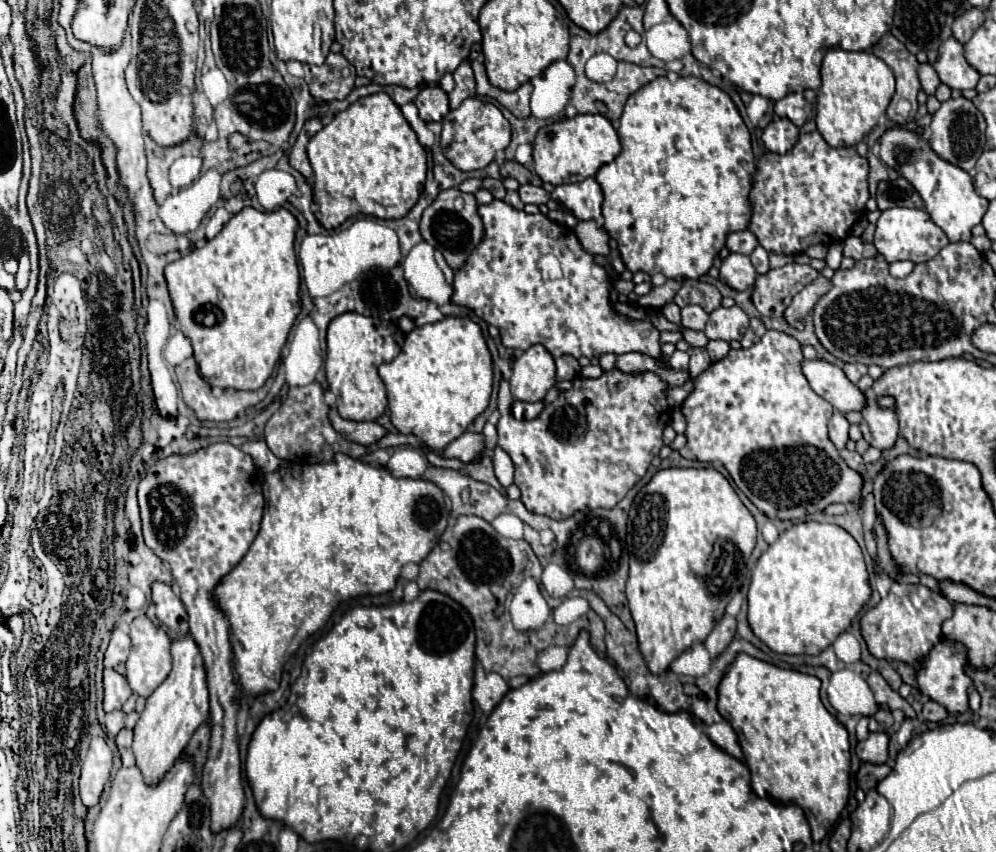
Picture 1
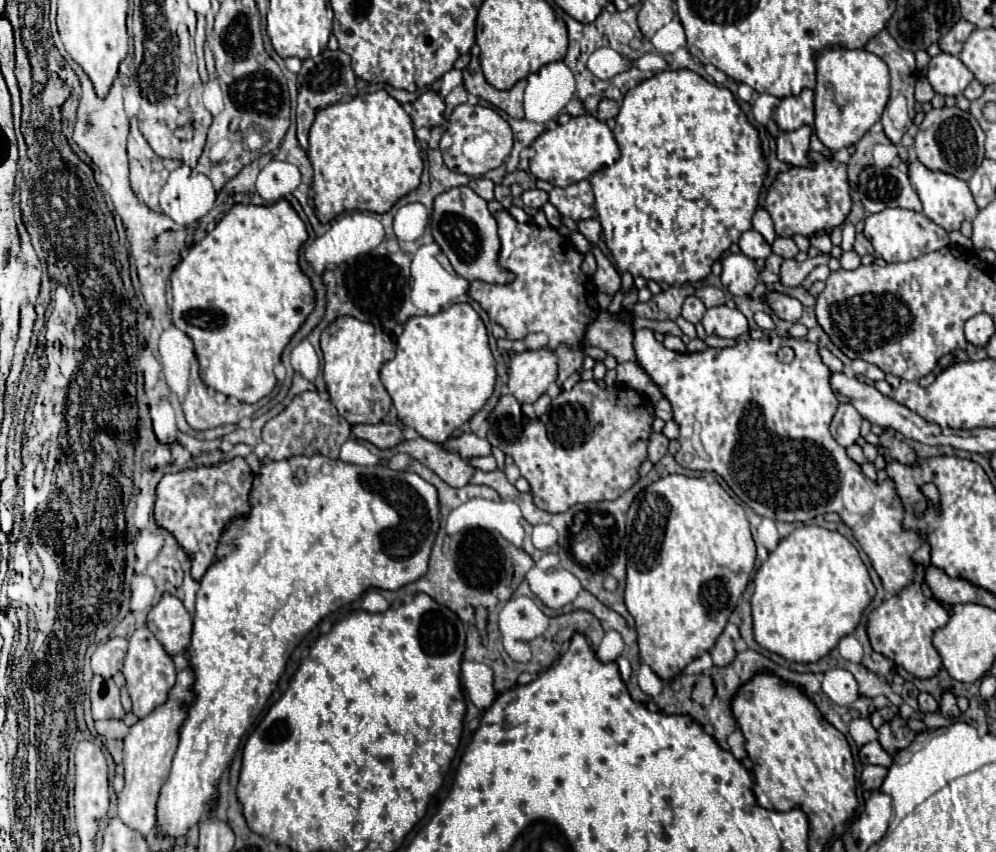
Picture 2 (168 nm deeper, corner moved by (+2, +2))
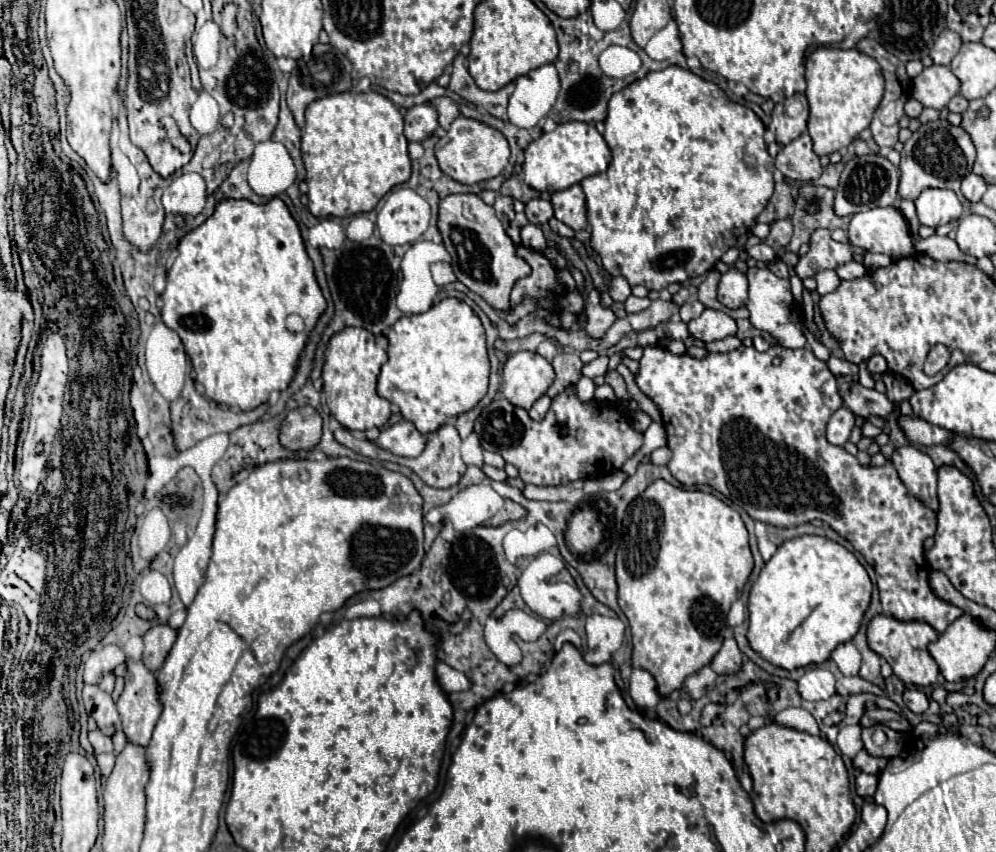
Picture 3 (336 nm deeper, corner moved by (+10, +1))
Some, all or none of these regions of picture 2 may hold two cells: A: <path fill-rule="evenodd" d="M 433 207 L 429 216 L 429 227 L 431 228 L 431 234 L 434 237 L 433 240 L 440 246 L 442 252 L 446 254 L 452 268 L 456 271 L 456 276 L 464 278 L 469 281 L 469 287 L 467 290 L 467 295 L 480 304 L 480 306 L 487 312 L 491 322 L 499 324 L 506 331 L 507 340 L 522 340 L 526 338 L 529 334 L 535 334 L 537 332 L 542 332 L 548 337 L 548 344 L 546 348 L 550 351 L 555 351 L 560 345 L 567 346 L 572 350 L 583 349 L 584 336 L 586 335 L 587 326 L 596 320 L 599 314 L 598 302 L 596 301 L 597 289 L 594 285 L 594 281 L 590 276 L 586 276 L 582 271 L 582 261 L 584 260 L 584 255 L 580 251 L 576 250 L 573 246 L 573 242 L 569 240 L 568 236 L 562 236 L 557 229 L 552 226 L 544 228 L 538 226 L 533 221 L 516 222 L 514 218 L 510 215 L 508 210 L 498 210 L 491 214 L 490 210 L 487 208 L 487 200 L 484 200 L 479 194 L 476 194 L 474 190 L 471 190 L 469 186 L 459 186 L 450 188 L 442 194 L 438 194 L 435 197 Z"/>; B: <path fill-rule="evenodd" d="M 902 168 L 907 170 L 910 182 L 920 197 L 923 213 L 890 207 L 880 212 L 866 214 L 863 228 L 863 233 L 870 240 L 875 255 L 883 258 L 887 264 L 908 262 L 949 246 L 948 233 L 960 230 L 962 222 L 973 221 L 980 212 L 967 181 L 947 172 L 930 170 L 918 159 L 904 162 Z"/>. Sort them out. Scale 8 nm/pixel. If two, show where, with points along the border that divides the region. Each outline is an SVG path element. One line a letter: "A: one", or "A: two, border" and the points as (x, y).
A: two, border (493, 214), (500, 245), (496, 264), (509, 272), (512, 278), (503, 283), (469, 281)
B: two, border (922, 213), (935, 222), (948, 232)

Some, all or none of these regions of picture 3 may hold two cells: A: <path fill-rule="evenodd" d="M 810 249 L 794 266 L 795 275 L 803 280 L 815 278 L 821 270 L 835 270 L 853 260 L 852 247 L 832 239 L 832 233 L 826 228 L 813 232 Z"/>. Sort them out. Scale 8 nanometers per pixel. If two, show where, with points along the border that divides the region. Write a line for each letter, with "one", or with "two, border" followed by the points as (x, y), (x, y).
A: one

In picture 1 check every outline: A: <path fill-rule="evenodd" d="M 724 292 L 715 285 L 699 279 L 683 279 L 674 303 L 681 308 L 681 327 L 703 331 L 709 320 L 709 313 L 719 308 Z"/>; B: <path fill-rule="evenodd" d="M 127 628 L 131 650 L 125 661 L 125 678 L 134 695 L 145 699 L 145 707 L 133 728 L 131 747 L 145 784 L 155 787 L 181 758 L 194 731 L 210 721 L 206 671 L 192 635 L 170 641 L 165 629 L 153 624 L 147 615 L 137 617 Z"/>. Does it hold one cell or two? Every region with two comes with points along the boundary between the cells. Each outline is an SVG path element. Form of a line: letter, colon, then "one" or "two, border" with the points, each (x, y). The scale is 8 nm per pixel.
A: two, border (681, 308), (684, 305), (697, 304), (709, 312)
B: two, border (171, 641), (171, 668), (165, 678), (145, 699)

